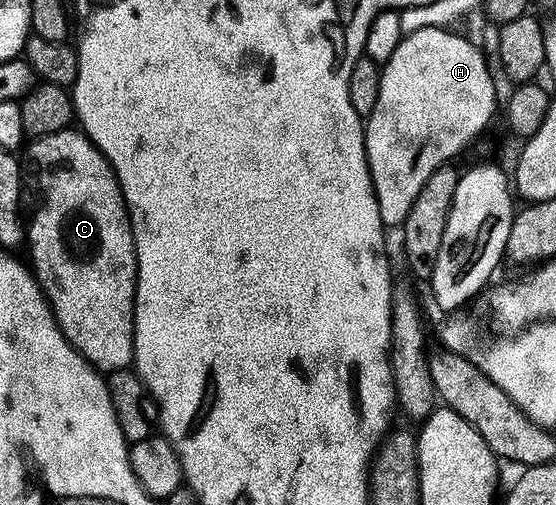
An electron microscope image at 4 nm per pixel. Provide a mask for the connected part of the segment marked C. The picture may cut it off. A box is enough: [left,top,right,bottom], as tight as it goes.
[25,127,135,374]

